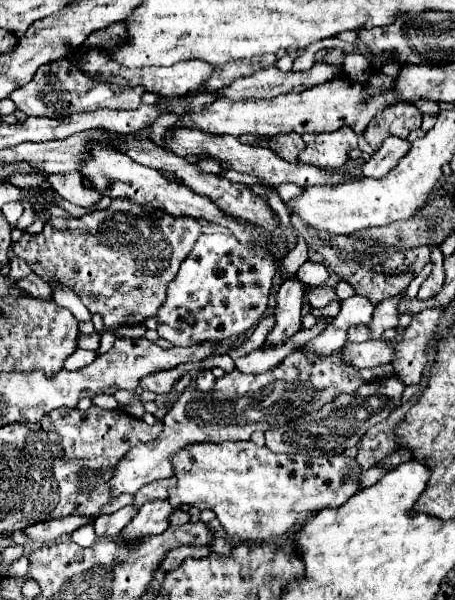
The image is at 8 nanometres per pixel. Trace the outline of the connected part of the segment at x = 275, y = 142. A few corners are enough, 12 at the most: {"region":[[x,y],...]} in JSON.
{"region":[[296,133],[275,136],[268,147],[298,161],[304,141]]}

